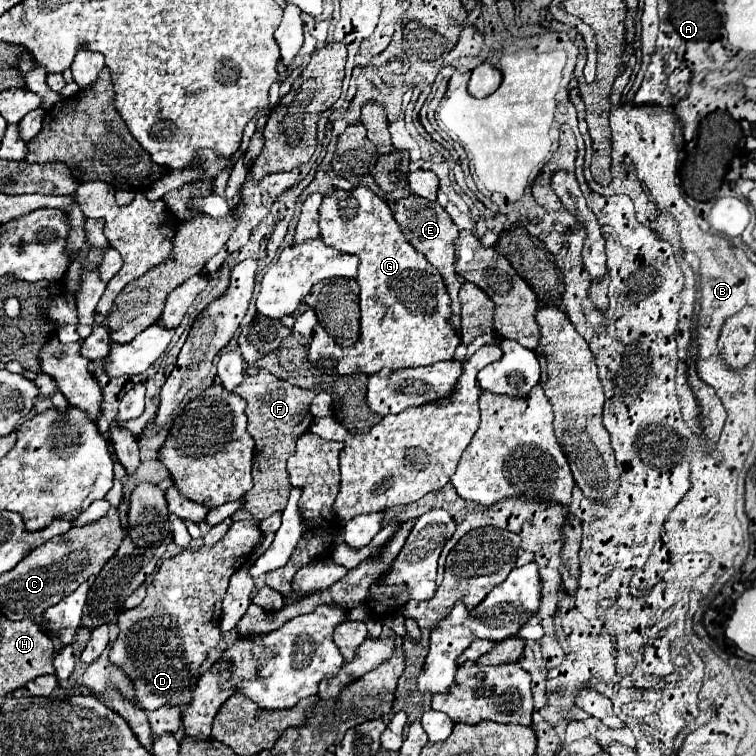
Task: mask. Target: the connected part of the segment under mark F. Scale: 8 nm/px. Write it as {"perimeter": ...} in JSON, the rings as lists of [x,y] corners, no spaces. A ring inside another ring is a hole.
{"perimeter":[[[259,371],[253,377],[245,377],[237,387],[237,395],[247,401],[247,419],[249,419],[249,433],[255,439],[255,467],[253,467],[253,489],[245,495],[245,507],[257,519],[267,519],[277,511],[283,511],[289,499],[289,475],[285,469],[287,459],[295,451],[295,441],[309,431],[313,423],[313,415],[309,405],[315,397],[315,391],[295,387],[279,377]]]}

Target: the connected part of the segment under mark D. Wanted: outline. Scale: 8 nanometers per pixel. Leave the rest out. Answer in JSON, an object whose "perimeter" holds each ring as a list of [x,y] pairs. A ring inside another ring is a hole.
{"perimeter":[[[235,521],[219,543],[189,547],[177,557],[163,561],[147,587],[143,603],[119,615],[121,633],[109,657],[133,679],[137,691],[135,703],[143,705],[143,709],[155,711],[167,703],[189,703],[197,685],[197,673],[221,639],[221,601],[229,577],[247,563],[259,535],[261,529],[249,521]]]}

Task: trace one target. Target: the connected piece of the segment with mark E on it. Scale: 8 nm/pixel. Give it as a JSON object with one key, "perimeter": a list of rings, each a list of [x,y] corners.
{"perimeter":[[[409,195],[409,197],[403,197],[395,203],[395,219],[397,223],[401,225],[401,231],[403,235],[407,237],[407,241],[419,251],[425,255],[425,259],[443,275],[445,283],[447,283],[447,291],[451,295],[451,309],[453,309],[453,315],[449,317],[451,325],[455,329],[459,329],[459,289],[461,289],[461,283],[457,281],[457,273],[453,269],[455,265],[455,249],[453,249],[453,243],[459,235],[459,229],[457,225],[451,221],[451,217],[447,215],[447,211],[437,203],[437,201],[429,201],[429,199],[423,199],[423,197],[417,197],[417,195]]]}

